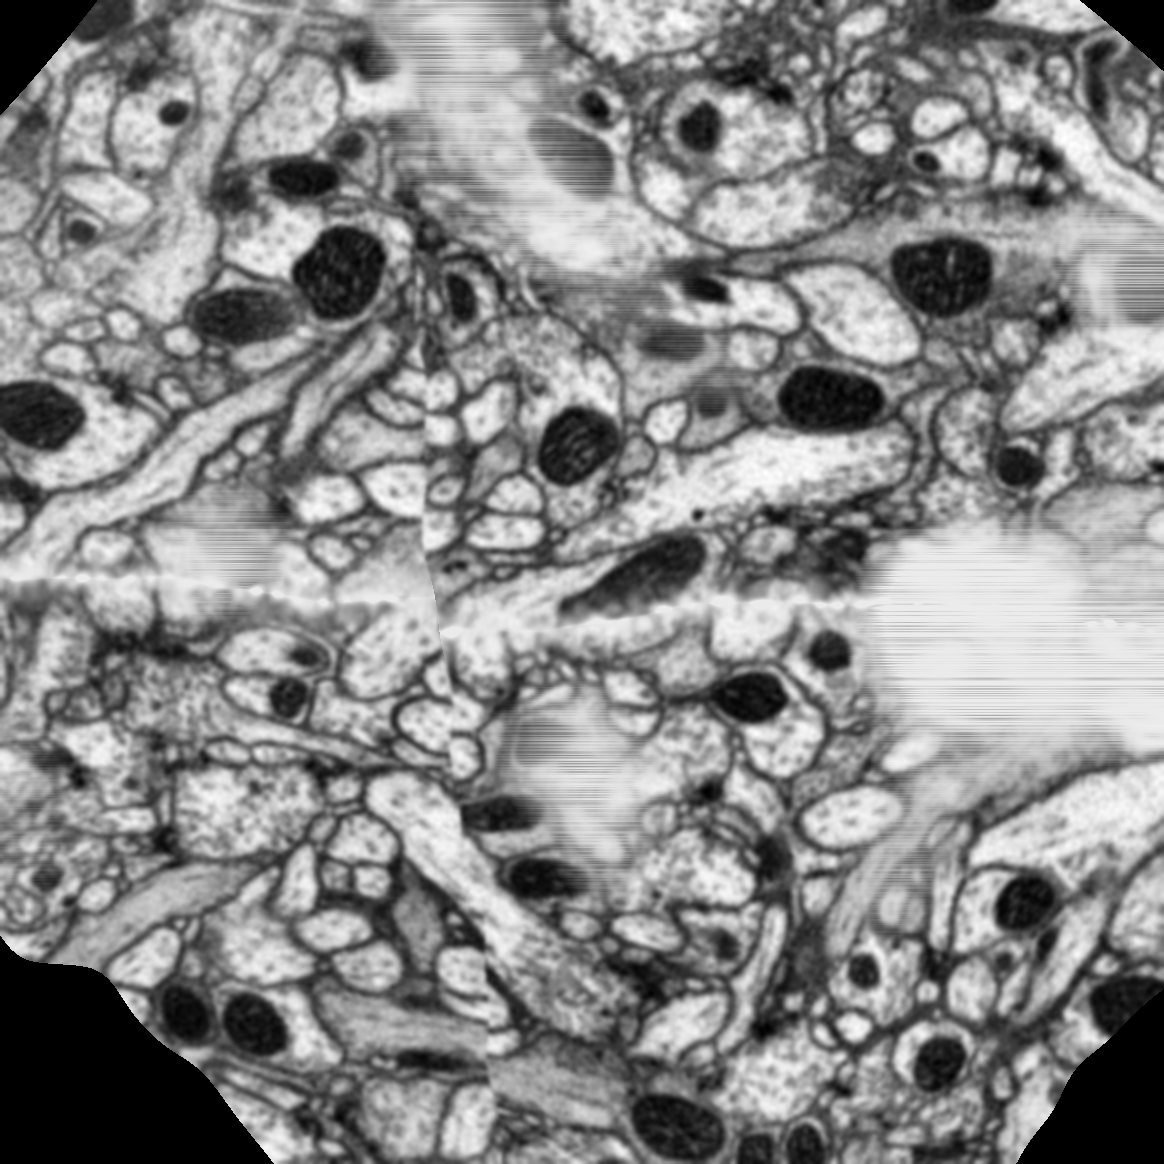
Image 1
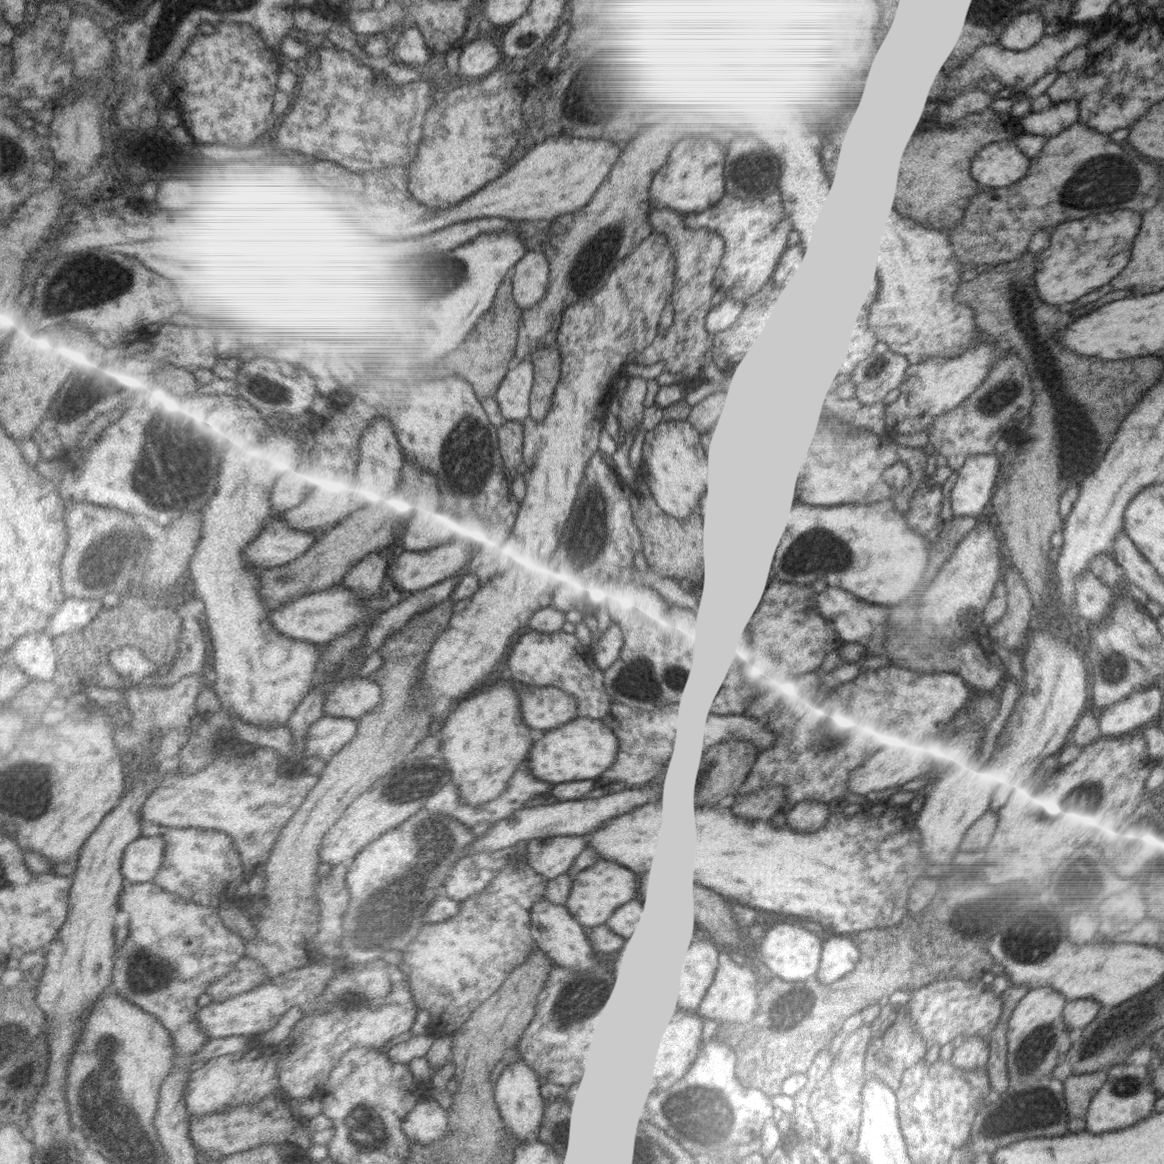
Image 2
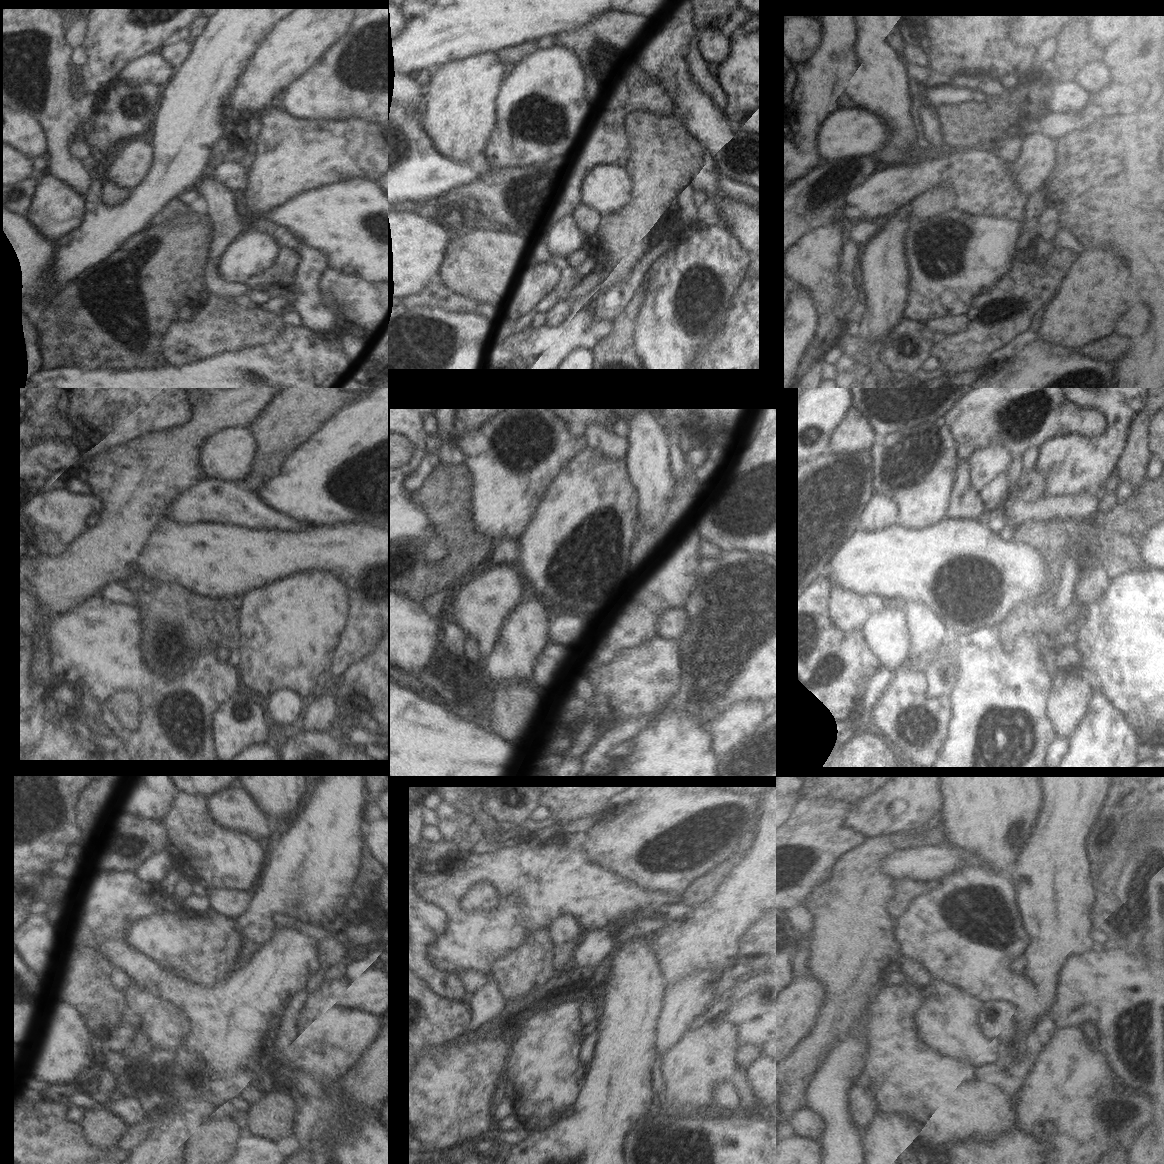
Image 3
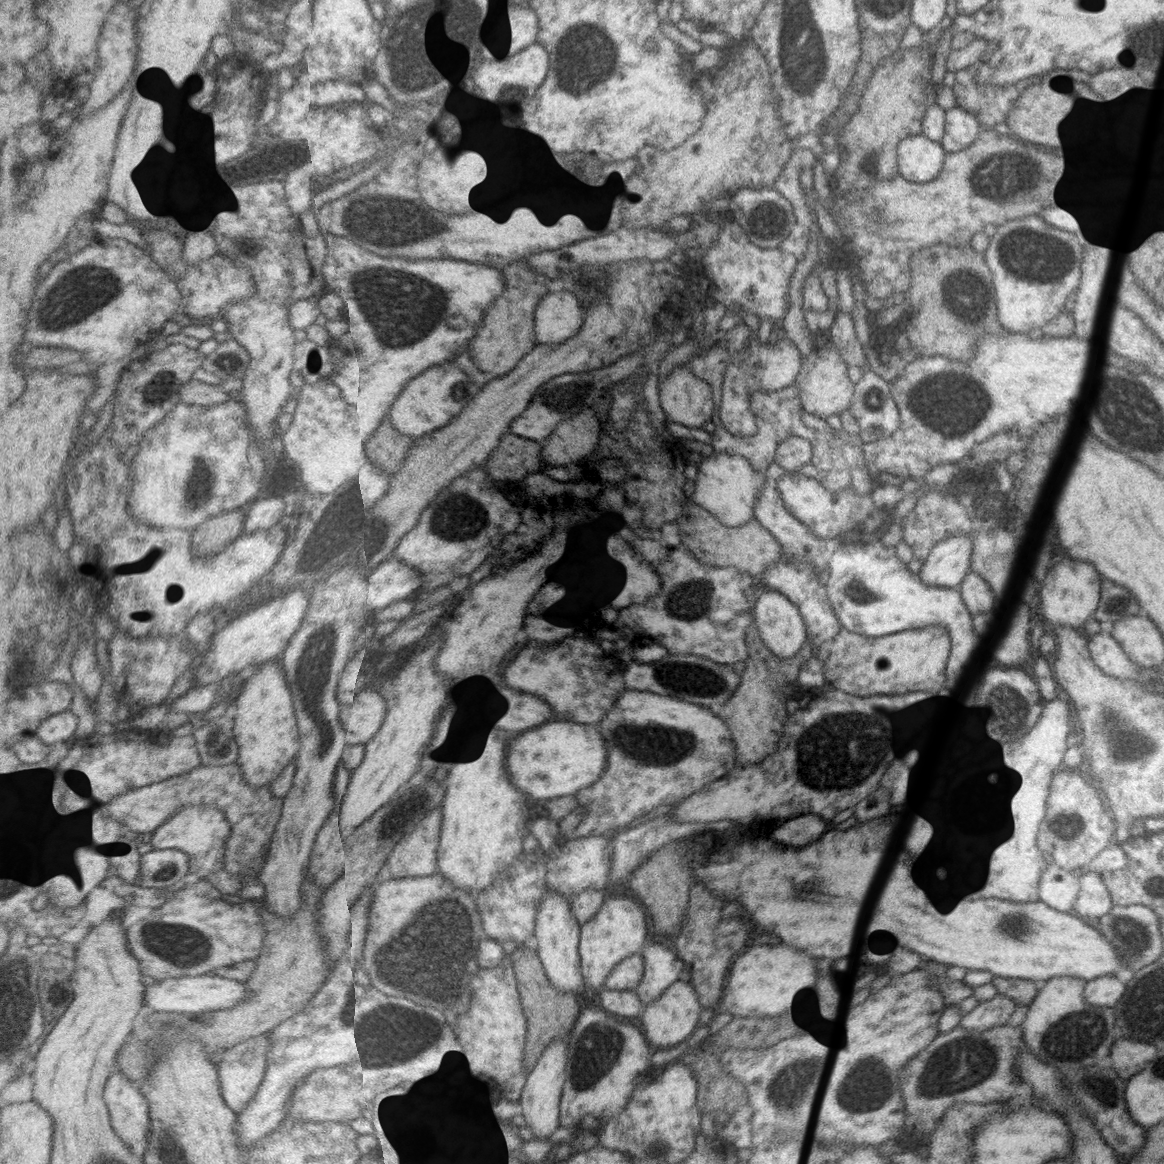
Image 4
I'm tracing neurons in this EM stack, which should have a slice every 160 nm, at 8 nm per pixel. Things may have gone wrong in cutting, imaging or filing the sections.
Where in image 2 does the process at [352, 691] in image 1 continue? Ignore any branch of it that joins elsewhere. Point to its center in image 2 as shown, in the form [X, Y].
[485, 738]

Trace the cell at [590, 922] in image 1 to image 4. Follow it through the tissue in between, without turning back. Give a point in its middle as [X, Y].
[798, 832]

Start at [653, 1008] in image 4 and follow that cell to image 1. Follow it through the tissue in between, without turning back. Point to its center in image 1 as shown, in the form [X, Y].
[371, 968]

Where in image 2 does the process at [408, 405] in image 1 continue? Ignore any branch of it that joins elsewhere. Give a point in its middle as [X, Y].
[280, 543]

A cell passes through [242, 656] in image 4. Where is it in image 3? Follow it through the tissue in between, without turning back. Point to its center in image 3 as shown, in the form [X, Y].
[850, 131]

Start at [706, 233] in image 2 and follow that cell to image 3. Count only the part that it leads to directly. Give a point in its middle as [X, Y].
[32, 1130]

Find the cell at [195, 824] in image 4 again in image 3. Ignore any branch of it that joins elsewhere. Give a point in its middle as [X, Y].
[950, 1027]

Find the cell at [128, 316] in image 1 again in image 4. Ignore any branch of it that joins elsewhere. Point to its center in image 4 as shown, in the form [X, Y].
[56, 729]

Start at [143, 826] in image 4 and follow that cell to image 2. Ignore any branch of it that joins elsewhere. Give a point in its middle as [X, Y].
[250, 796]

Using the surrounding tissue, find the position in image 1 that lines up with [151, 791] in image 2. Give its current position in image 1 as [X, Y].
[133, 496]

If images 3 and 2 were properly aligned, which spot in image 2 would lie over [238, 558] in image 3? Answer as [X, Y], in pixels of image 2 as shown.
[523, 184]

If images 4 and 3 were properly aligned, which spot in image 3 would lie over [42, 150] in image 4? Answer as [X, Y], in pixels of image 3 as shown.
[742, 967]

